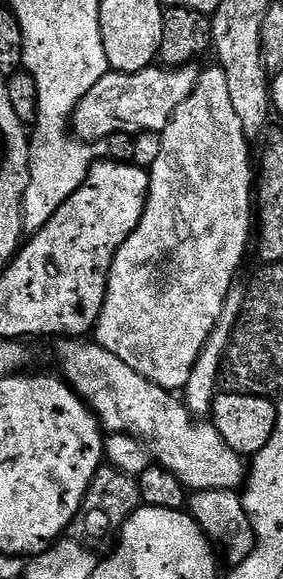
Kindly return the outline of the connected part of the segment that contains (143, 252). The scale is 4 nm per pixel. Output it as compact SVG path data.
M217 66L202 68L198 73L198 85L188 94L184 102L172 114L168 126L161 133L162 145L160 146L160 158L148 169L150 174L150 189L146 195L146 209L132 234L116 250L114 261L110 267L110 273L106 279L106 297L104 306L100 310L100 318L94 325L93 339L108 354L116 354L120 362L132 366L136 374L148 378L156 386L167 390L185 389L188 378L196 366L196 358L200 358L200 350L204 350L204 342L208 340L208 334L216 326L220 314L224 310L224 302L228 294L235 287L234 279L238 276L238 267L242 264L242 258L246 254L246 242L252 236L252 214L250 218L250 206L252 210L252 160L246 150L248 138L244 134L244 128L240 118L236 115L236 109L232 107L232 97L228 94L228 78L224 70Z

